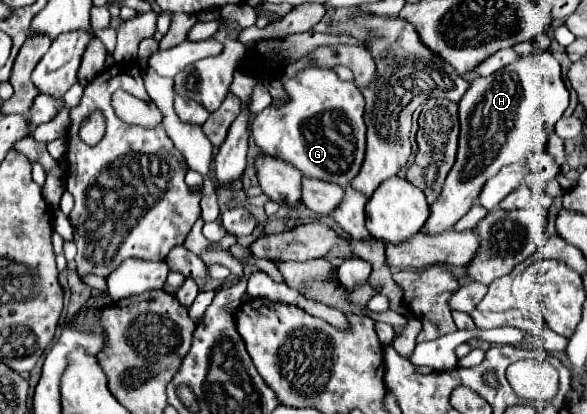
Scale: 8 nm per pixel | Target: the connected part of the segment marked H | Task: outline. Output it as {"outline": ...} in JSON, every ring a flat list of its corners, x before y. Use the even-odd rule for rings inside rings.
{"outline":[[534,48,532,54,520,56,498,72,472,80,460,100,458,158,444,182,440,198,432,204,432,218,428,218,428,226,422,232,440,234,450,230,474,206,484,184,496,176,502,166,520,162,536,146,546,150,548,138,554,134,554,126,568,104,570,94,562,82,560,64,548,50]]}

